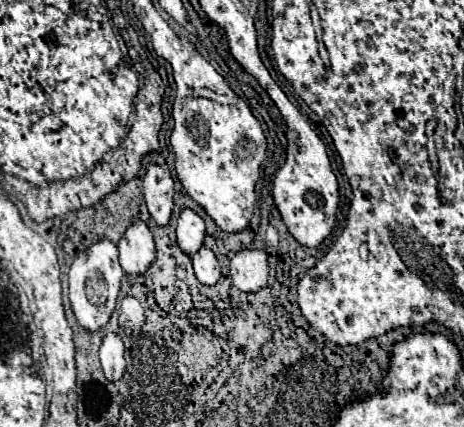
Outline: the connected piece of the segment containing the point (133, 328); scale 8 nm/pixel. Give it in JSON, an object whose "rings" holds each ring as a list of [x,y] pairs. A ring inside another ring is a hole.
{"rings":[[[126,296],[120,302],[120,326],[126,334],[138,334],[144,326],[144,310],[134,296]]]}

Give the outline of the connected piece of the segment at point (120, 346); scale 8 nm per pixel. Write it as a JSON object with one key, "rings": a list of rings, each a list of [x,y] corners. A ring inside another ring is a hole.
{"rings":[[[106,332],[102,346],[100,346],[100,364],[102,364],[104,376],[110,382],[116,382],[122,378],[126,360],[124,360],[124,342],[118,334]]]}

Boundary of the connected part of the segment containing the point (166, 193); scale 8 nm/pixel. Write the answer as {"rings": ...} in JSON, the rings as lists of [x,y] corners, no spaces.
{"rings":[[[148,164],[142,184],[150,216],[156,220],[158,226],[168,224],[172,214],[172,198],[174,198],[174,180],[170,172],[164,166]]]}

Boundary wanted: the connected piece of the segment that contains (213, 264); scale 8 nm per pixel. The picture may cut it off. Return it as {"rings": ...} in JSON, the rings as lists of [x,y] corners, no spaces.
{"rings":[[[200,248],[194,256],[192,256],[192,264],[194,264],[194,272],[196,272],[196,278],[206,284],[206,286],[212,286],[218,282],[220,278],[220,264],[218,264],[218,258],[216,254],[210,250],[210,248]]]}

